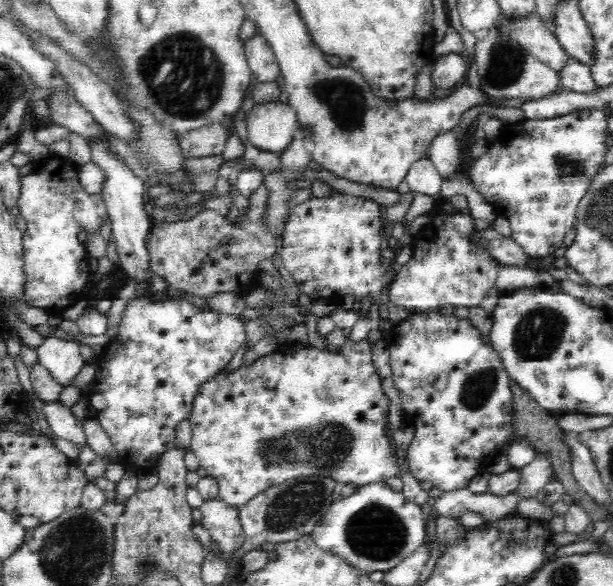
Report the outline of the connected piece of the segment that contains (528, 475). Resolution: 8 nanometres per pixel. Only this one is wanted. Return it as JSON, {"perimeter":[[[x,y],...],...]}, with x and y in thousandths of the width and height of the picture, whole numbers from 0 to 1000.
{"perimeter":[[[874,776],[863,795],[848,804],[847,829],[840,833],[843,857],[874,850],[876,841],[899,819],[902,819],[900,794],[889,776]]]}

